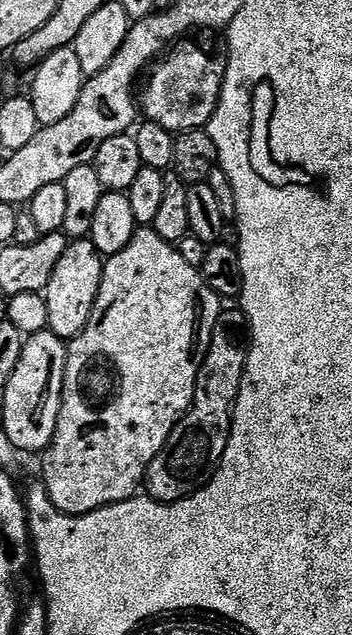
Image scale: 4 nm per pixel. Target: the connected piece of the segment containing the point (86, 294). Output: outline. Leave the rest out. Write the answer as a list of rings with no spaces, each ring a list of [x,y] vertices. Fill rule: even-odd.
[[[90,238],[70,241],[65,254],[61,254],[61,262],[57,262],[53,278],[49,278],[45,295],[49,306],[48,329],[60,336],[64,342],[74,340],[85,330],[93,314],[97,294],[101,290],[104,263],[105,258],[99,253],[97,246],[93,246]]]

